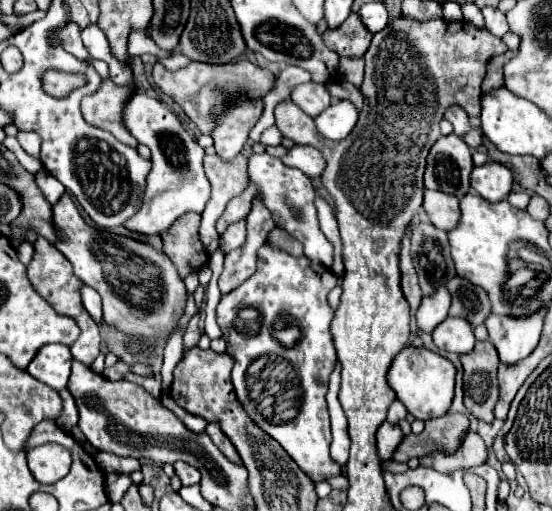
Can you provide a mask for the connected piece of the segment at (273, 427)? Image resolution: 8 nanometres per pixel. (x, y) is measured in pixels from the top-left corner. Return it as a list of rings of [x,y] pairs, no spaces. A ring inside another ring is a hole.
[[[264,242],[258,250],[258,268],[252,278],[248,278],[240,288],[232,290],[230,294],[222,296],[218,304],[218,324],[224,332],[224,340],[228,344],[226,352],[234,358],[234,370],[232,370],[232,382],[238,394],[238,400],[246,408],[248,416],[264,430],[268,432],[296,462],[299,468],[308,475],[314,483],[323,482],[333,476],[342,474],[342,466],[332,462],[330,456],[330,418],[326,408],[326,392],[328,392],[328,376],[332,374],[336,366],[336,350],[330,336],[330,322],[334,318],[334,310],[328,304],[328,292],[336,286],[338,278],[336,274],[330,274],[324,266],[314,266],[314,262],[308,262],[308,258],[292,256],[286,250],[274,246],[272,242]],[[252,306],[258,310],[262,326],[256,336],[246,336],[236,333],[236,314],[240,308]],[[288,320],[300,328],[302,336],[296,342],[294,348],[284,348],[274,338],[276,326],[288,326]]]

